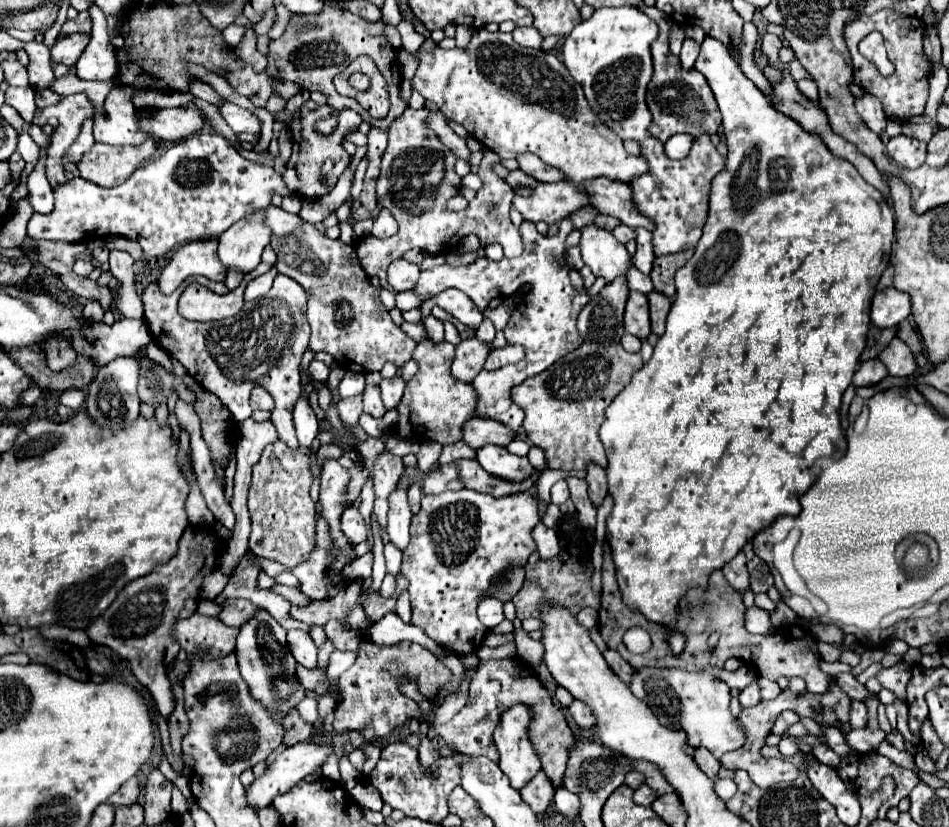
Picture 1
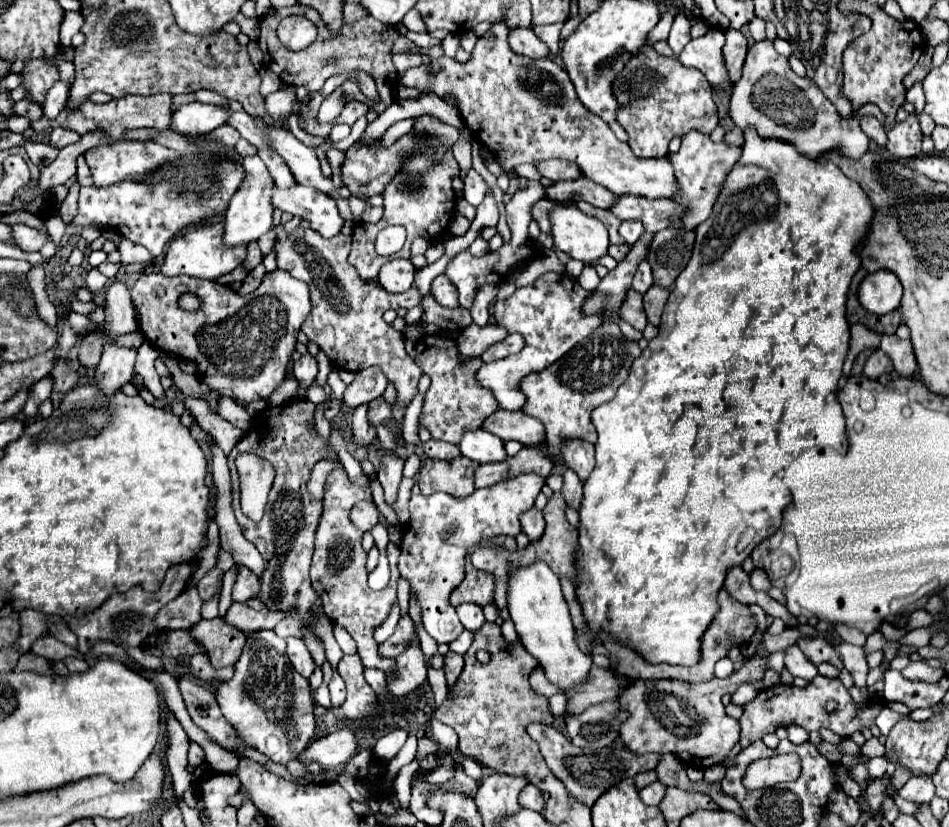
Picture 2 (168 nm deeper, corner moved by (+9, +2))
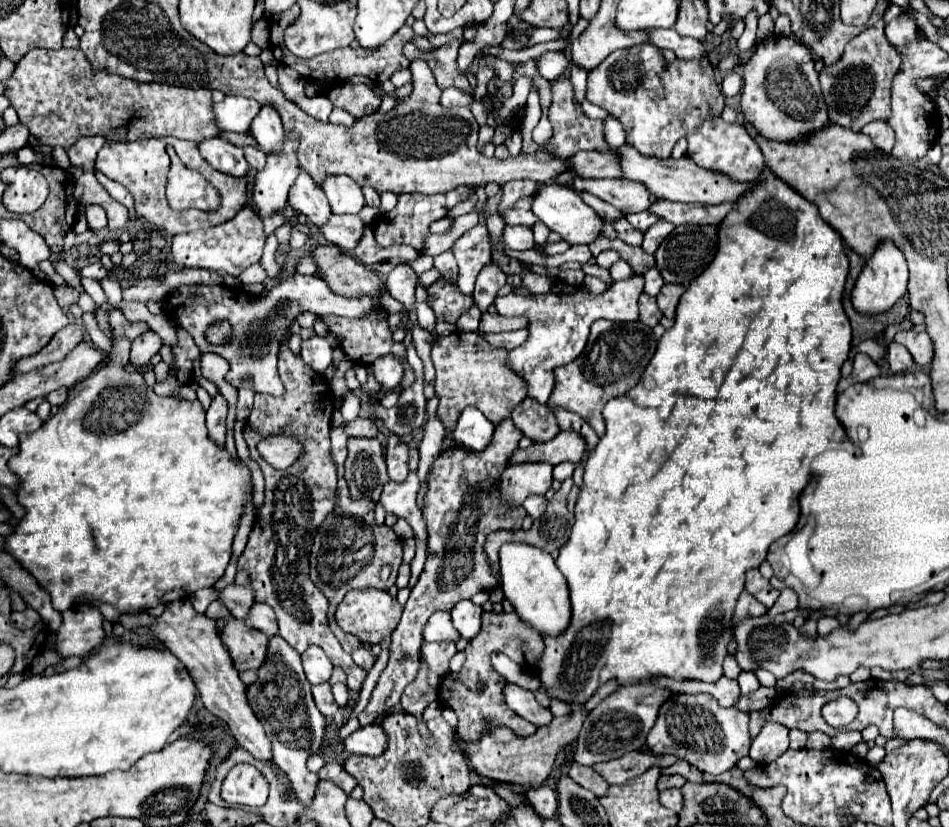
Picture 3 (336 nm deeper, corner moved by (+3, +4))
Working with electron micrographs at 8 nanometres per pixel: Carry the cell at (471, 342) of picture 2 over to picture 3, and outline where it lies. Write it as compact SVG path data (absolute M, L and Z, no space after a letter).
M484 312L482 314L482 320L480 320L480 328L478 332L508 332L508 330L520 330L520 328L526 328L528 326L528 318L504 318L500 314L490 314L490 312Z

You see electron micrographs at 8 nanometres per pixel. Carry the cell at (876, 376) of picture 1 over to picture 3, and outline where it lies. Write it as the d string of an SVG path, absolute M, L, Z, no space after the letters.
M892 342L888 346L888 364L894 374L914 370L914 358L910 356L910 352L902 344L896 344L896 342Z

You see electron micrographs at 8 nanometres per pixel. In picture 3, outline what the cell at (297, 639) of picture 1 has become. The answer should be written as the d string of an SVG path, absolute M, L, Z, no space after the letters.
M310 646L302 654L302 664L304 664L304 674L310 684L328 682L332 676L334 666L332 666L332 662L328 662L328 656L318 646Z

